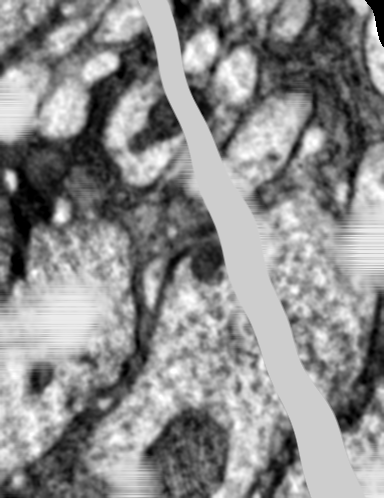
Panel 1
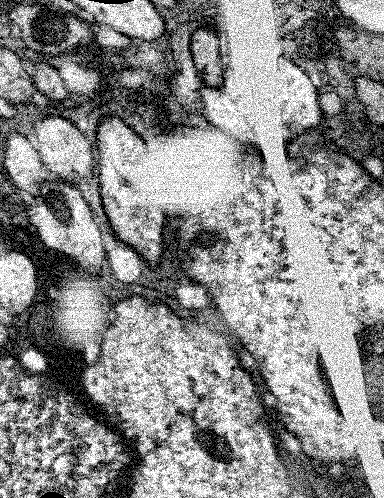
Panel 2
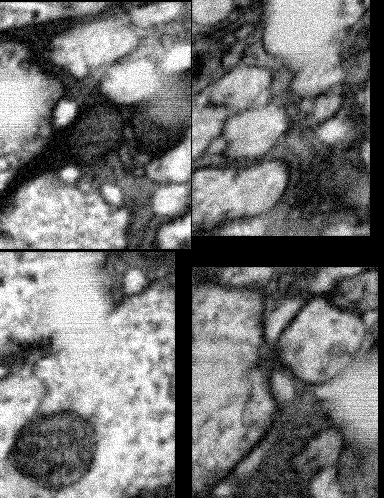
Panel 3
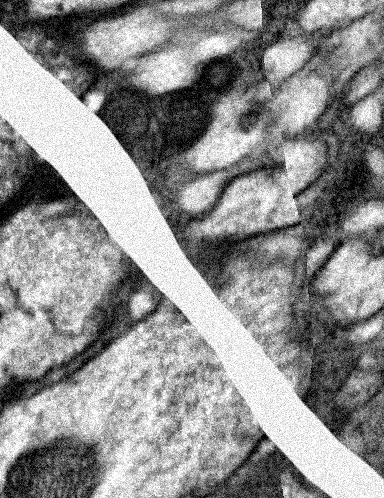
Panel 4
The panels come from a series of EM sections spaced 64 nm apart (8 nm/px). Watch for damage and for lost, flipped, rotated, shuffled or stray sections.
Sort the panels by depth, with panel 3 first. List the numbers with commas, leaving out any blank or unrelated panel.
3, 4, 2, 1

